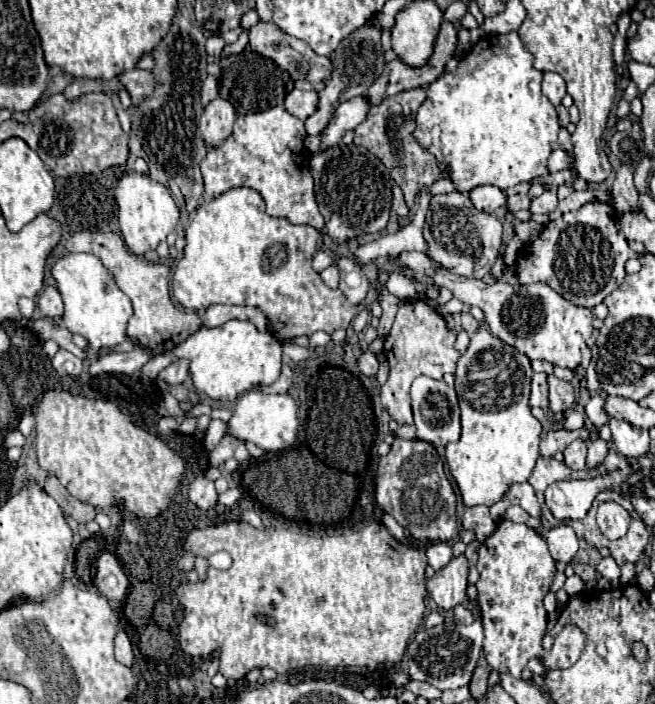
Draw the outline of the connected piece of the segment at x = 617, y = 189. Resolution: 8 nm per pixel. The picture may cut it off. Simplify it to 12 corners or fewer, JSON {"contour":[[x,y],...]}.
{"contour":[[619,166],[611,186],[615,208],[635,212],[639,194],[629,166]]}

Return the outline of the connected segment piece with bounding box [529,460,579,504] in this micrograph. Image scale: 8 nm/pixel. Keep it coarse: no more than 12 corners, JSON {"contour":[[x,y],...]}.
{"contour":[[537,460],[529,484],[539,502],[543,490],[559,480],[573,480],[579,474],[557,460]]}

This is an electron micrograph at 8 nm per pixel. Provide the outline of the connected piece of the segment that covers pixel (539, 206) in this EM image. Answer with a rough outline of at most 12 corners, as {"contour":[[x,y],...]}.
{"contour":[[545,190],[531,202],[533,214],[549,214],[557,208],[557,194]]}

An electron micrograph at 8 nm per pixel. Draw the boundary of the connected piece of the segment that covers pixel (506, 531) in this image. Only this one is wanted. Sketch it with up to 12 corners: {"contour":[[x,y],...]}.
{"contour":[[497,520],[475,586],[493,670],[541,658],[555,560],[535,528]]}

